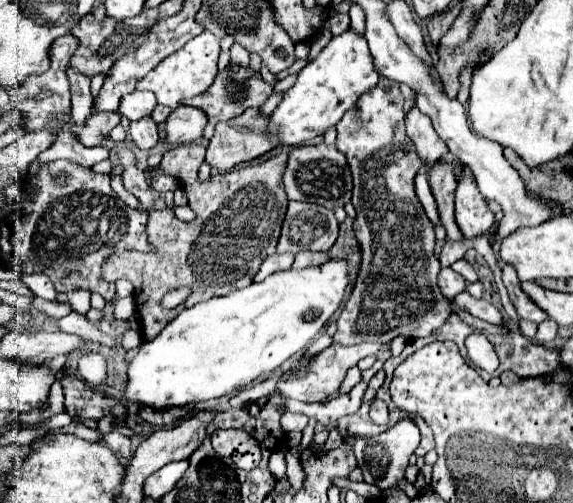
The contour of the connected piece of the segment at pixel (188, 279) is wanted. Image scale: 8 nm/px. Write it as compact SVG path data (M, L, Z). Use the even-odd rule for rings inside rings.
M201 144L175 146L163 154L161 170L151 172L151 174L171 174L173 178L177 178L179 184L185 188L189 206L197 214L197 218L193 222L181 222L172 209L165 208L151 212L149 222L147 222L147 234L149 234L149 242L155 246L155 252L149 252L149 254L137 252L137 250L115 252L115 254L107 256L103 270L101 270L101 278L106 281L115 282L117 278L127 278L135 286L135 302L137 302L137 312L139 312L145 340L155 338L167 326L167 322L171 322L179 314L179 310L183 310L185 306L189 308L189 306L193 306L197 302L205 302L213 296L225 296L233 290L249 286L253 282L253 276L259 270L261 262L267 256L275 254L279 226L283 224L285 210L287 210L287 194L285 194L285 186L283 186L287 152L283 150L281 154L271 156L265 162L243 164L227 174L217 174L217 176L211 176L207 182L199 182L197 170L199 170L199 164L203 162L203 158L205 158L205 146L201 146ZM177 286L191 286L193 294L179 308L165 310L161 306L161 298L165 292L169 292Z

